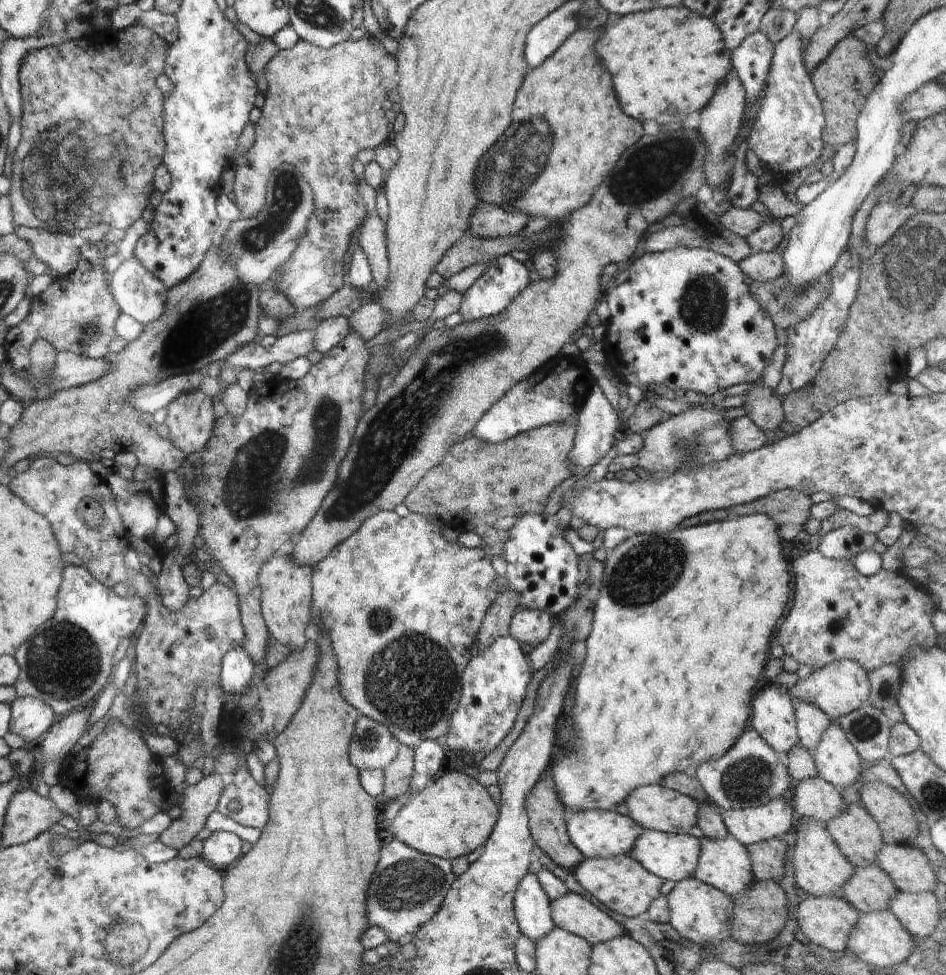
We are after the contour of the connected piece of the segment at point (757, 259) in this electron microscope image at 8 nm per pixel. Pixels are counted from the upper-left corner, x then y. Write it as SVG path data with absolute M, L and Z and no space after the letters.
M778 248L772 252L753 252L738 263L743 274L753 281L768 282L784 274L784 260L782 250Z

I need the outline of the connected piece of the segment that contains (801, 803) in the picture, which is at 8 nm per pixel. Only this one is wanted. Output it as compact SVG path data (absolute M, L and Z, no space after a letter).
M817 776L795 782L794 787L793 807L803 818L830 822L848 808L840 790Z

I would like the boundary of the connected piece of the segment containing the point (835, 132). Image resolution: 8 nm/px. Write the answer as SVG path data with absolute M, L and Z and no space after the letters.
M851 34L838 42L832 52L810 72L814 90L822 102L825 116L822 131L824 144L837 150L844 144L855 142L858 115L862 106L866 104L866 98L876 88L884 73L884 70L875 68L870 62L866 44Z

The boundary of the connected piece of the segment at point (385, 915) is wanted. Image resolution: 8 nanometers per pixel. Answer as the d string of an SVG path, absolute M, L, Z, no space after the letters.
M398 839L383 845L380 860L366 891L366 912L372 927L386 932L399 950L413 942L416 932L438 912L446 893L456 880L450 860L418 852Z

